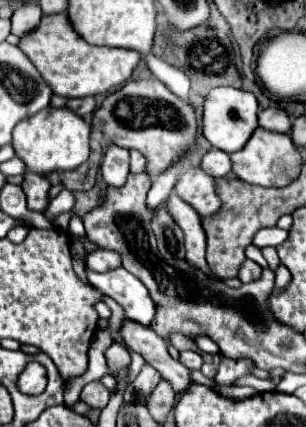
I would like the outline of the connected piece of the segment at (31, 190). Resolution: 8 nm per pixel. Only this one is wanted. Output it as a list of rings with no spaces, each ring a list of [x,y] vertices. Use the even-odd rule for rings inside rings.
[[[25,173],[21,187],[23,187],[23,193],[27,195],[27,207],[41,213],[49,203],[47,191],[51,183],[43,177],[35,177],[35,173]]]

